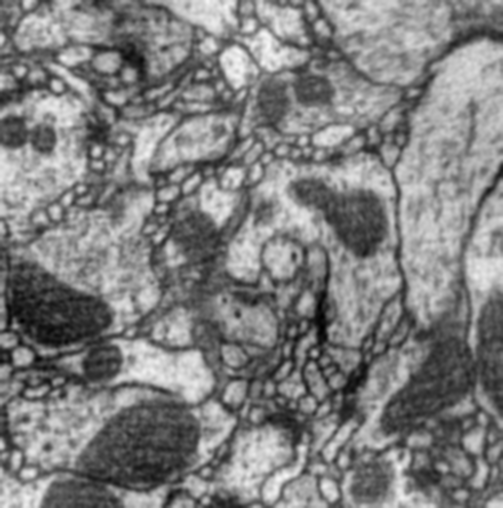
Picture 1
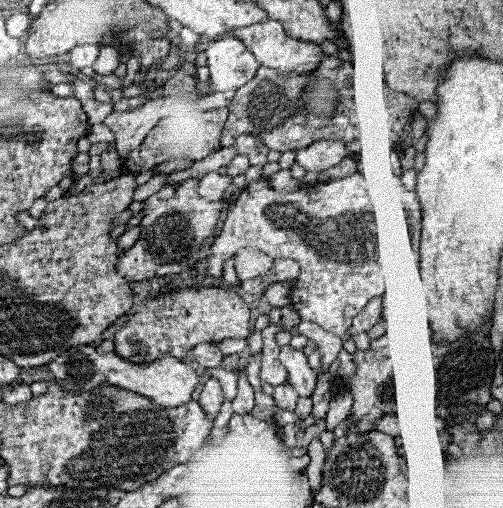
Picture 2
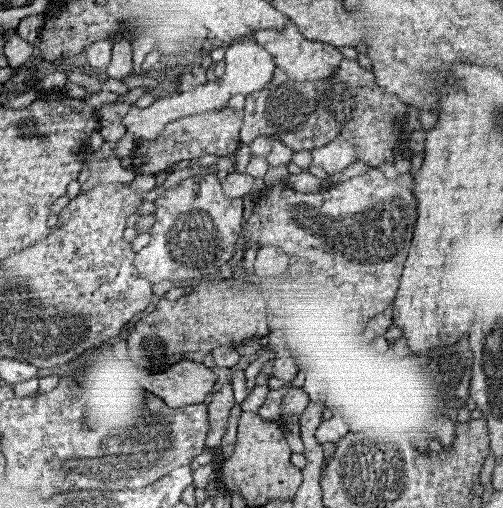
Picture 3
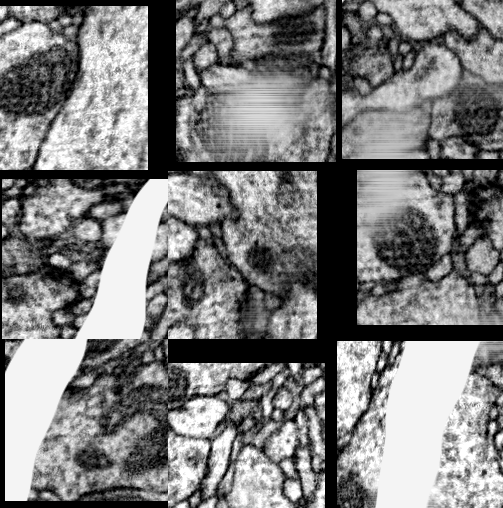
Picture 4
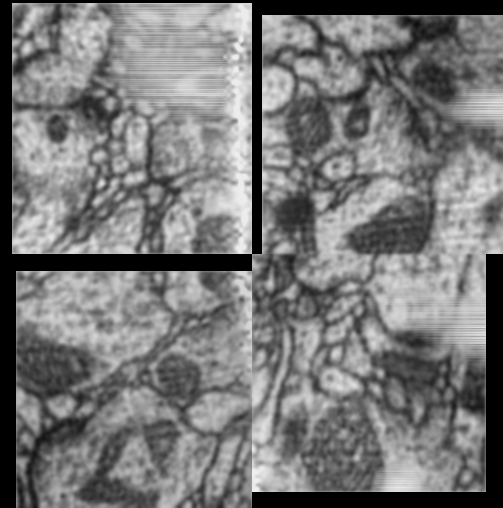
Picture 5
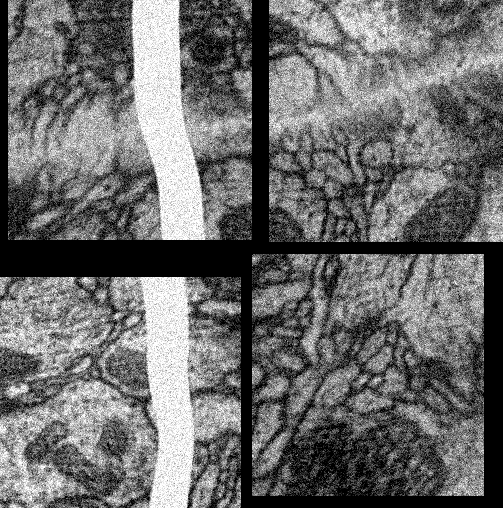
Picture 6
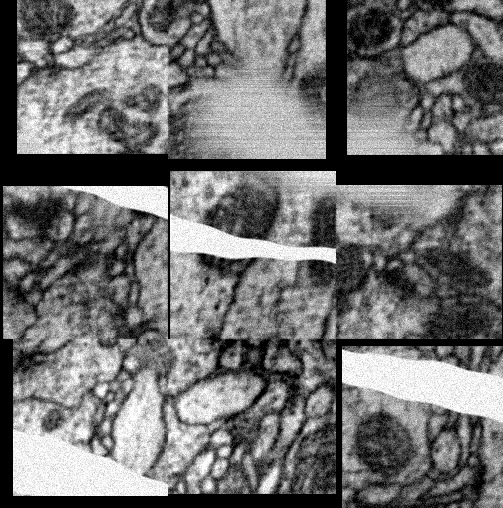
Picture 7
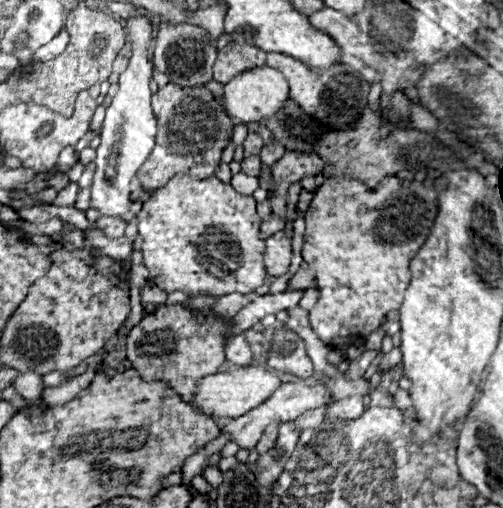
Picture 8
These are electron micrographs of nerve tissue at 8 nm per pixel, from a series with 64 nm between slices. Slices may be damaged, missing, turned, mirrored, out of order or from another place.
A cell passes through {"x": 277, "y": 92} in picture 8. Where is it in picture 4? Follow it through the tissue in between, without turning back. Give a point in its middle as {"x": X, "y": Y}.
{"x": 437, "y": 70}

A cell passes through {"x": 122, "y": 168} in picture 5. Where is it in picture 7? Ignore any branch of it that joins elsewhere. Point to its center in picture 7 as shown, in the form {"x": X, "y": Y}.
{"x": 85, "y": 202}

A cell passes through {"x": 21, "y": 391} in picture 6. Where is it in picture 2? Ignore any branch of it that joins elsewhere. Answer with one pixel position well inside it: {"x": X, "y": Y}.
{"x": 1, "y": 371}

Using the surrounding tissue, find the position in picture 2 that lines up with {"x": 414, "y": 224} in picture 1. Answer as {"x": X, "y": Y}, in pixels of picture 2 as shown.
{"x": 437, "y": 240}

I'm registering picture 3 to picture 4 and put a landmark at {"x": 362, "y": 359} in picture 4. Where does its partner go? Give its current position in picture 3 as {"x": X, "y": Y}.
{"x": 42, "y": 193}

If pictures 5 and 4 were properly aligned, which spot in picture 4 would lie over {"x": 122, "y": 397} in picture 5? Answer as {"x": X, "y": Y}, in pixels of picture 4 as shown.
{"x": 135, "y": 370}

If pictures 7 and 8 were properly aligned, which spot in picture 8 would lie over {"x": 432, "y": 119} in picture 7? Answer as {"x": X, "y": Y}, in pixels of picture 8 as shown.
{"x": 244, "y": 153}

